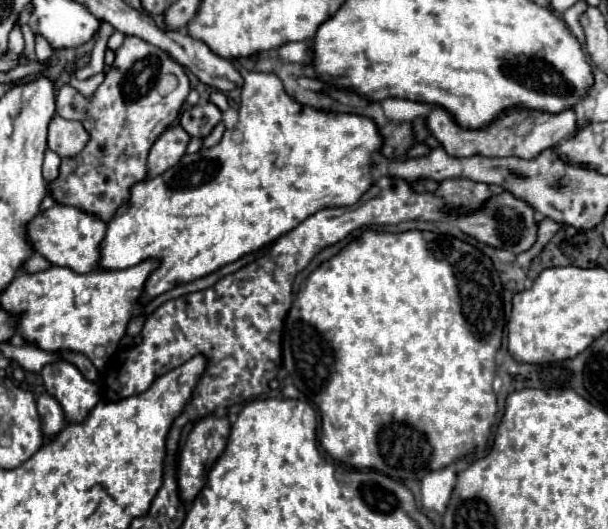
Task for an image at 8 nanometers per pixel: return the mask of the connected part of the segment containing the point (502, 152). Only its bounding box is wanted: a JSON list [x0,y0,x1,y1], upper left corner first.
[427,107,577,159]

